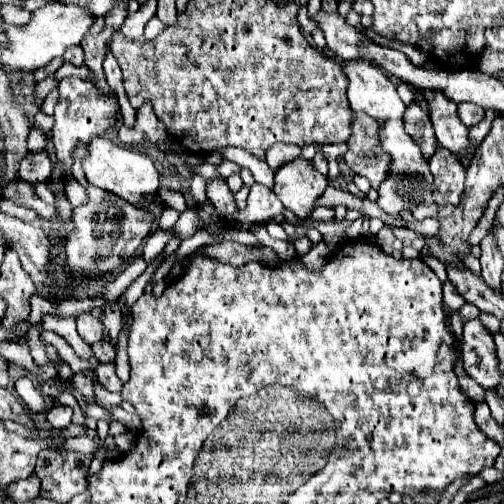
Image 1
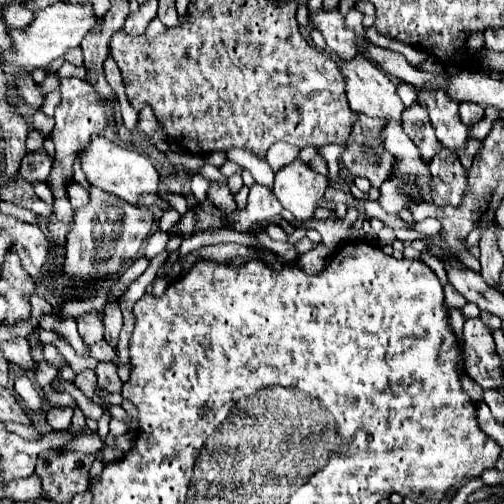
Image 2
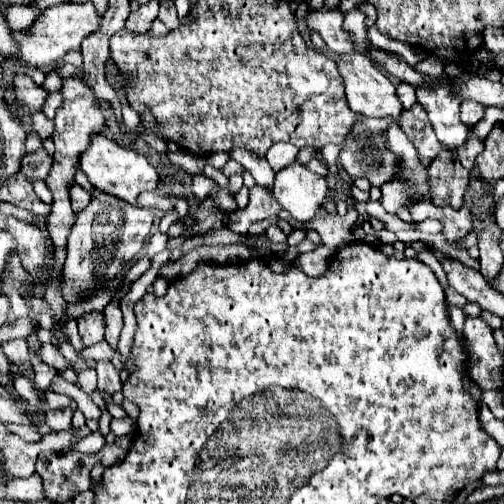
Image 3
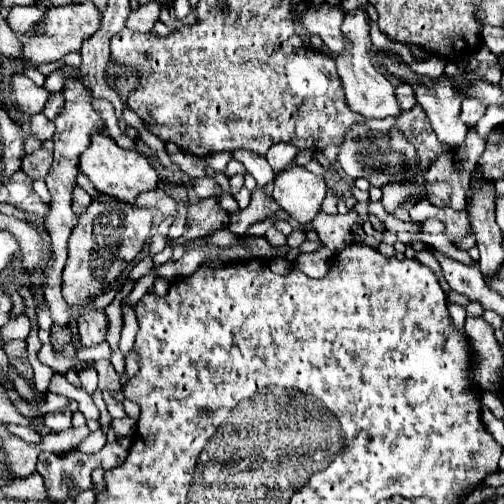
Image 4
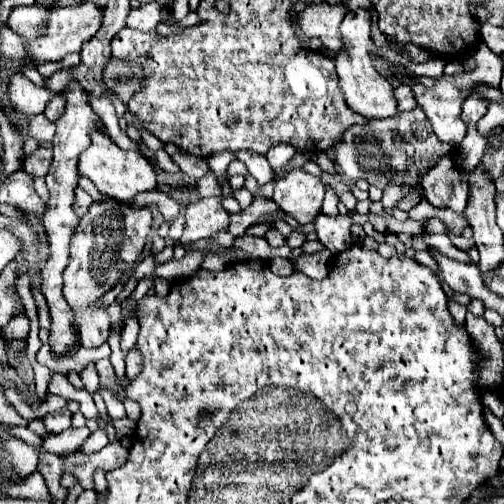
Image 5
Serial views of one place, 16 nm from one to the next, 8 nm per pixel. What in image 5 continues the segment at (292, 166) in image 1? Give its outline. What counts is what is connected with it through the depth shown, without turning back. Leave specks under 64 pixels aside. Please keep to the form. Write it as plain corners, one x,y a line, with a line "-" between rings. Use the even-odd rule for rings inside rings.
294,168
274,182
274,202
300,224
310,224
320,212
326,188
320,176

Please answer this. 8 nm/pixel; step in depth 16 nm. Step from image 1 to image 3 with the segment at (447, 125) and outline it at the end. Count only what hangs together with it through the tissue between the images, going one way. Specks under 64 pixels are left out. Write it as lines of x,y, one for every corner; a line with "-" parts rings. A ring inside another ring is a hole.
416,88
418,102
426,108
438,140
456,152
466,144
468,126
460,120
460,100
448,96
448,88

